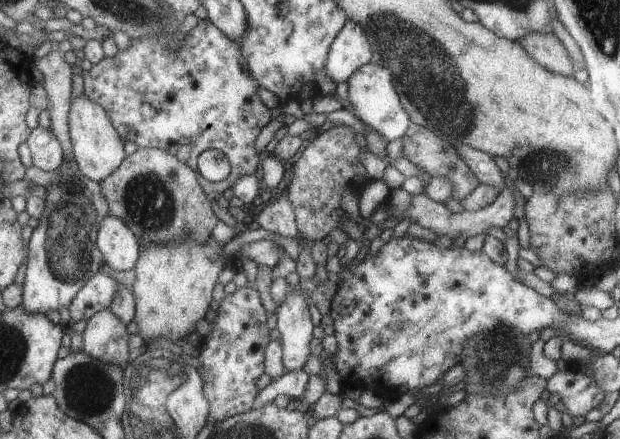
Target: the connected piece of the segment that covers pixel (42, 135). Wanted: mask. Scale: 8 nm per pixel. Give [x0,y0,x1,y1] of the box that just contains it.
[27,126,64,172]

